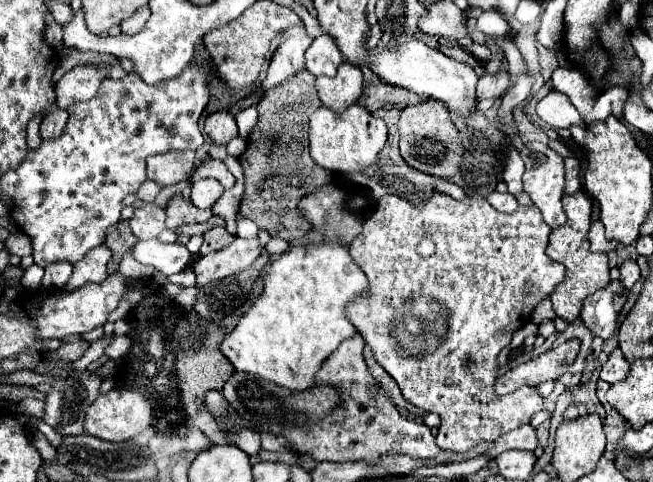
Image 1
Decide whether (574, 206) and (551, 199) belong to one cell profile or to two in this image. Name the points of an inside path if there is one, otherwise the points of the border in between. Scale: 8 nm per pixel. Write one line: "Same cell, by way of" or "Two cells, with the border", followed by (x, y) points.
Two cells, with the border (552, 230), (556, 229), (557, 227), (560, 227), (561, 225), (564, 225), (567, 222), (567, 216), (565, 215), (562, 206), (562, 200), (565, 194)

